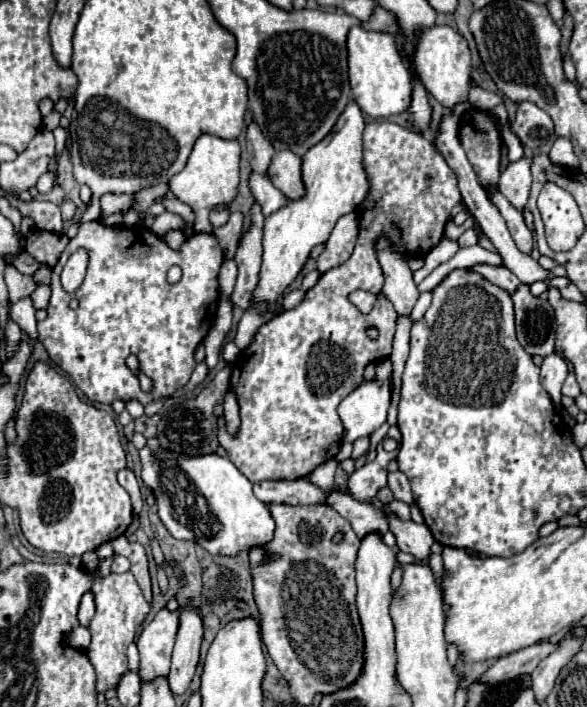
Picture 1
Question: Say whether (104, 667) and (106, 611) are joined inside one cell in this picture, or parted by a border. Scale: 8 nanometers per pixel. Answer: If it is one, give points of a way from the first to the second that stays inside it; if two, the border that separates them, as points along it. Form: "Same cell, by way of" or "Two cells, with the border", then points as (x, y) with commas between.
Same cell, by way of (109, 639)

